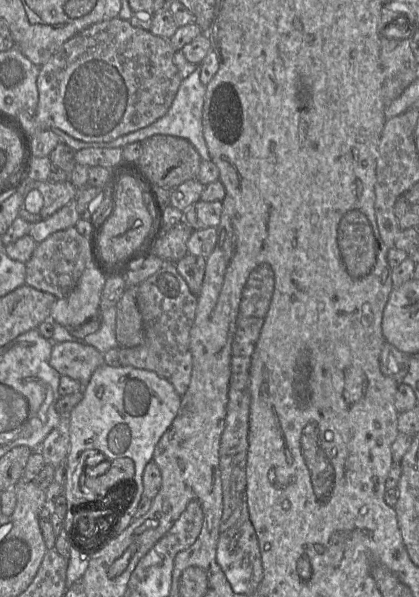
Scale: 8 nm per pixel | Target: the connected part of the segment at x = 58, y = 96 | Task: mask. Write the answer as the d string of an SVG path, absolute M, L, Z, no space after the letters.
M116 17L94 24L67 40L58 52L56 52L45 64L40 66L37 78L39 99L36 110L34 111L35 120L43 130L58 128L71 137L84 142L109 142L145 128L156 122L169 111L183 80L174 63L175 52L169 39L156 36L149 30L147 31L142 28L134 27L129 20Z

